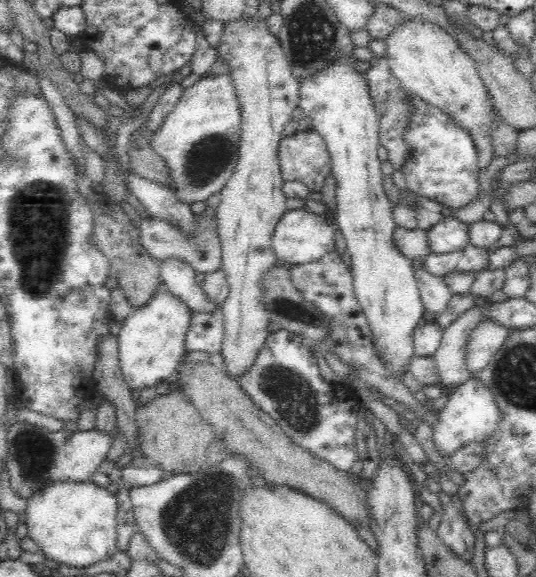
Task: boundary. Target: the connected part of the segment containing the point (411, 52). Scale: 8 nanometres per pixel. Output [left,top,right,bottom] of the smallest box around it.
[385,17,499,169]

